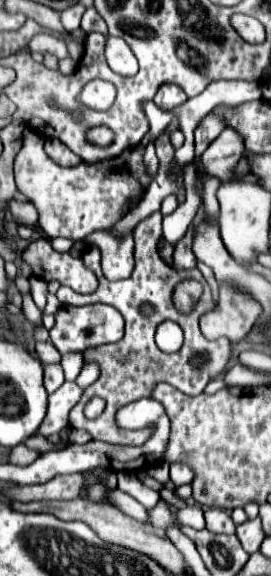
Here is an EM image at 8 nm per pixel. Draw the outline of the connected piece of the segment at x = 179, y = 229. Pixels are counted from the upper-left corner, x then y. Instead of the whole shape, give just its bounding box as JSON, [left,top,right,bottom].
[162,163,201,245]

